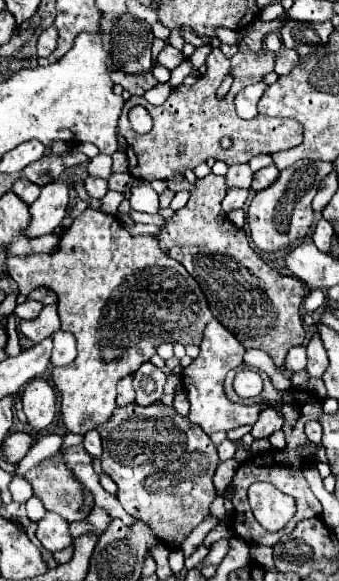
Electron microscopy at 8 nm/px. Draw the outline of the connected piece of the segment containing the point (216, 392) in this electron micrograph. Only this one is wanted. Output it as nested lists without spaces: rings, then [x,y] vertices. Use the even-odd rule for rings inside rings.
[[[211,320],[205,328],[203,334],[203,342],[201,342],[201,354],[191,362],[191,366],[187,366],[183,370],[181,382],[183,388],[187,392],[189,398],[189,420],[197,426],[201,426],[209,436],[223,430],[229,432],[233,428],[239,428],[243,424],[255,424],[259,412],[265,408],[265,404],[253,404],[253,406],[245,406],[245,404],[235,404],[231,402],[225,392],[223,392],[223,382],[225,382],[225,374],[233,368],[237,368],[243,362],[243,354],[245,348],[239,344],[239,340],[225,328],[221,326],[217,320]]]

